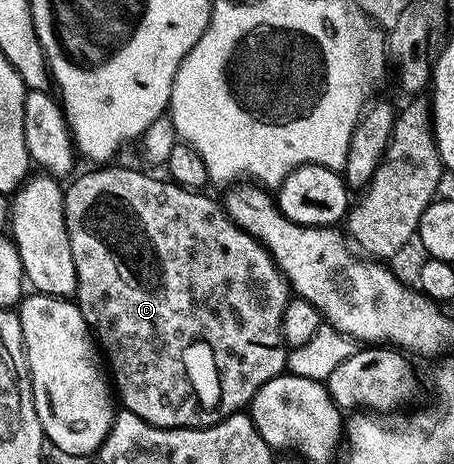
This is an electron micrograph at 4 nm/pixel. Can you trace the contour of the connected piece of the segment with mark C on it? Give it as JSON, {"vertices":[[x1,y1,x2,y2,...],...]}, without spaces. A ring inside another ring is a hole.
{"vertices":[[104,164,99,168,88,168,92,170,86,171,85,174,78,175,77,173,71,179,73,182,63,187,64,226,68,229,70,252,74,252,74,268,76,269,74,301,79,306,89,330,92,331,106,359,106,366,108,362,107,369,110,371,119,405,123,409,134,412,134,416,146,420,152,426,160,426,163,430,211,426,213,422,221,422,232,414,241,413,251,403,258,388,262,388,262,384,285,373,289,347,282,337,282,320,290,301,289,284,284,278,284,273,276,267,276,261,269,256,268,249,254,236,244,231,241,226,237,226,228,217,228,213,224,211,223,205,217,199,215,202,214,199,207,198,204,192,188,189,164,178,163,182,162,179,155,178,152,174,131,170,128,166,116,165],[232,254,245,254,248,257,248,287,245,288,244,294,224,294,228,290,228,274,224,271,224,265,231,260],[211,322,212,342,207,342,204,339,203,326,208,326]]}

